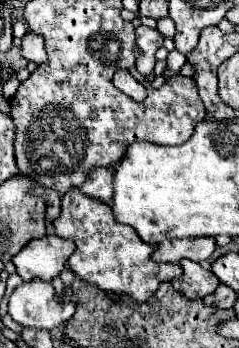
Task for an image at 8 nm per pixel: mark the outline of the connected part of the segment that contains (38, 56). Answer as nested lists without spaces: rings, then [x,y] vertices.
[[[26,32],[22,36],[22,56],[26,60],[32,60],[36,64],[46,62],[46,52],[44,52],[44,38],[34,32]]]

